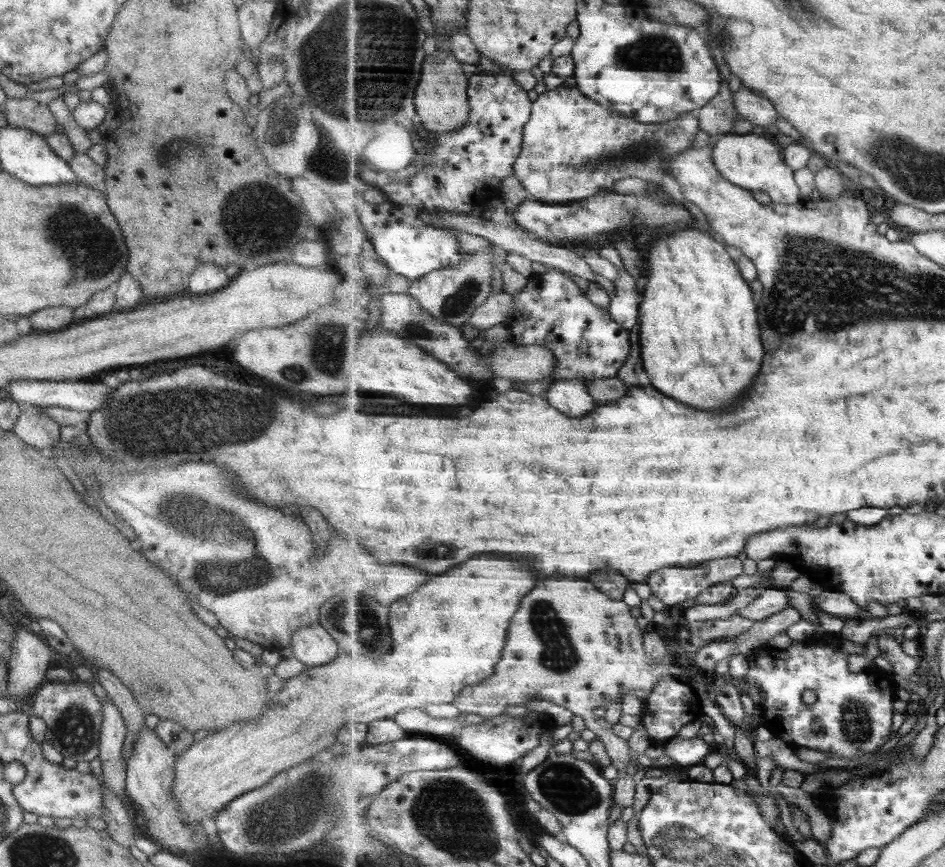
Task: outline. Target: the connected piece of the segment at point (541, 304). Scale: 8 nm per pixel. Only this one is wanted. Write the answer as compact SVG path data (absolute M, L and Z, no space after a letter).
M549 267L548 273L535 274L530 280L530 286L522 294L514 295L514 300L515 304L508 317L513 339L524 346L547 346L556 353L559 358L559 367L551 376L554 382L574 379L587 382L596 379L611 379L617 377L620 368L626 364L626 360L632 352L629 328L616 322L610 311L601 310L588 296L584 296L578 282L569 273L565 273L559 268Z

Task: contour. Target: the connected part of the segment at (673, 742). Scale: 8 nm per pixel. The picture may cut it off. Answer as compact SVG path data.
M674 738L661 744L665 752L676 764L694 766L703 761L708 753L709 744L703 738Z

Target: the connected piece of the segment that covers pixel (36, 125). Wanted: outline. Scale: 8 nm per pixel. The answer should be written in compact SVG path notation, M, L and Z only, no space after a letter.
M9 98L5 102L8 125L31 130L43 137L56 132L57 120L46 104L32 98Z

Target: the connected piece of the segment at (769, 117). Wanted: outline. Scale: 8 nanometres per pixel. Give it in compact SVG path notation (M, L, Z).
M745 85L735 93L735 101L741 116L749 120L756 130L763 132L781 119L780 111L775 104L770 104L769 98Z

